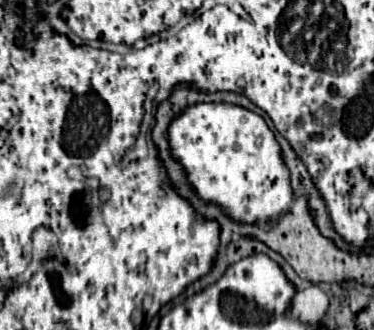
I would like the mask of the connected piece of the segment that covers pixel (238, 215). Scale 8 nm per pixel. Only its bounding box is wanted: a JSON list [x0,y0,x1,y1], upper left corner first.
[169,103,295,225]

